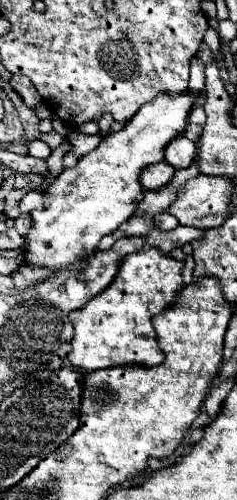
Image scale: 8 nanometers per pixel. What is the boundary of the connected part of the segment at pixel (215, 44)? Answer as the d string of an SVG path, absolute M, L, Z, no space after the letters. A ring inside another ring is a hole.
M207 29L205 37L203 37L203 43L205 43L207 47L211 47L213 57L221 57L221 51L219 51L219 35L217 35L215 29Z

